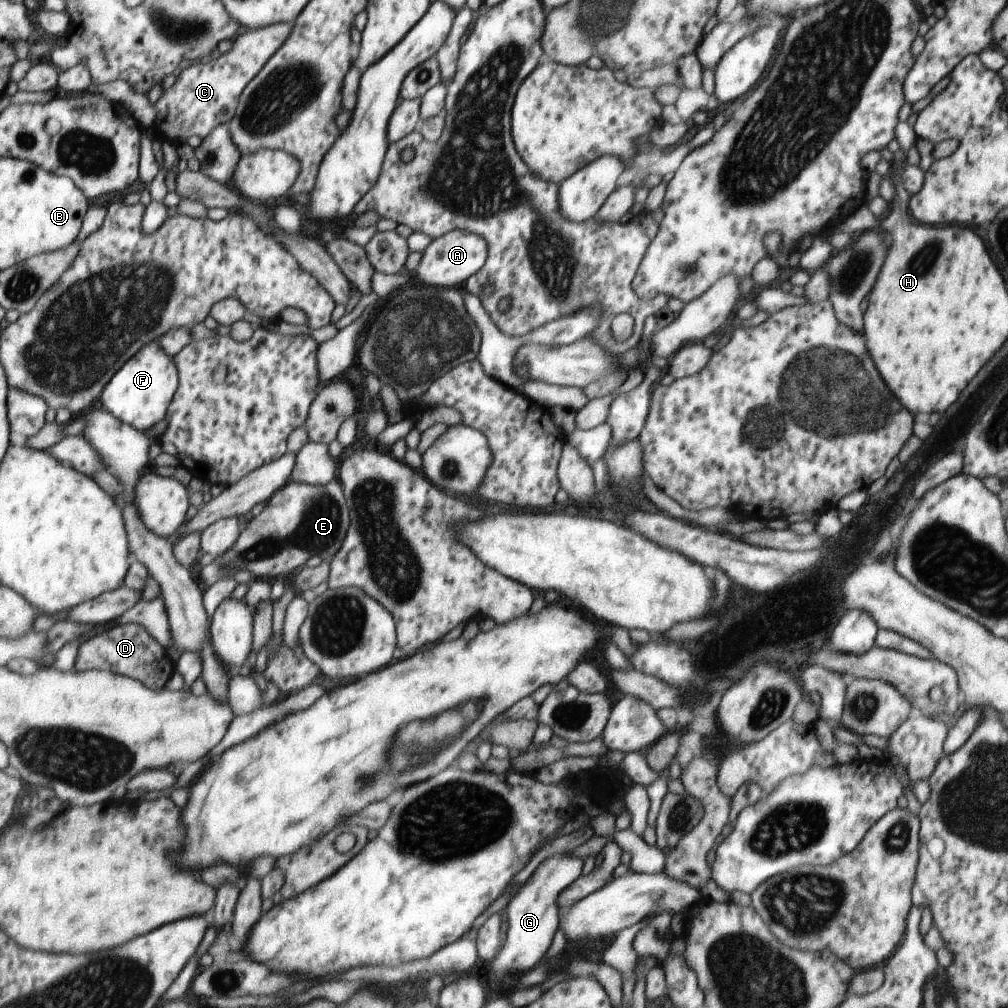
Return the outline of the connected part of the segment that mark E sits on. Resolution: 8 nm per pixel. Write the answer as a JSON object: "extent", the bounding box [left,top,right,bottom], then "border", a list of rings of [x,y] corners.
{"extent":[199,478,350,588],"border":[[[337,478],[325,486],[291,480],[273,494],[259,516],[246,519],[243,532],[231,550],[201,567],[199,581],[209,588],[217,579],[231,578],[234,570],[248,570],[259,578],[281,579],[285,574],[295,574],[314,556],[330,562],[342,552],[340,546],[350,526],[345,493]]]}

